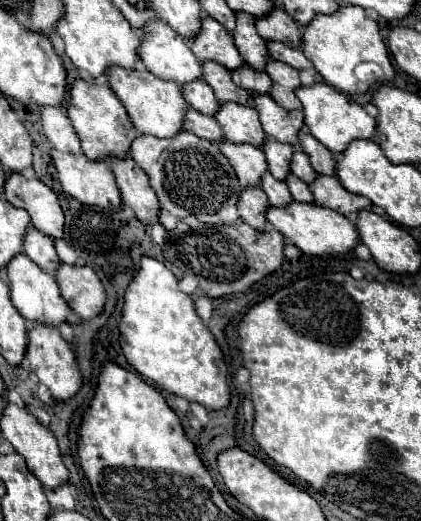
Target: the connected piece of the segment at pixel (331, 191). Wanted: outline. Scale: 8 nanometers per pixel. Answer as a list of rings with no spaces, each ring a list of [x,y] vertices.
[[[319,175],[309,189],[315,195],[315,203],[321,207],[329,207],[341,215],[351,215],[351,213],[359,213],[361,209],[371,209],[371,201],[367,197],[349,193],[341,181],[337,181],[335,177],[327,177],[327,175]]]

